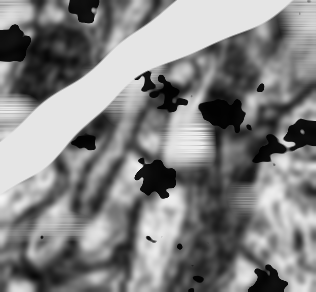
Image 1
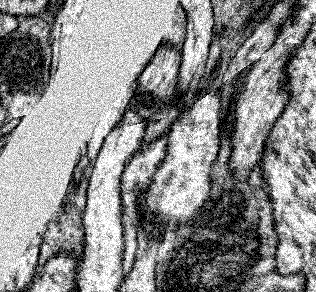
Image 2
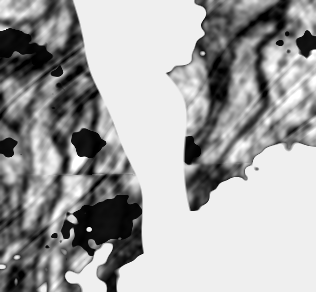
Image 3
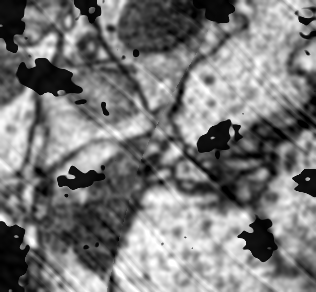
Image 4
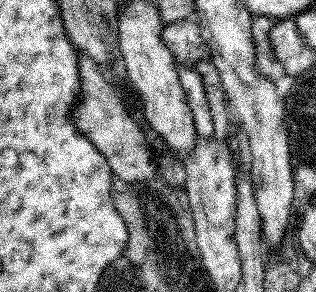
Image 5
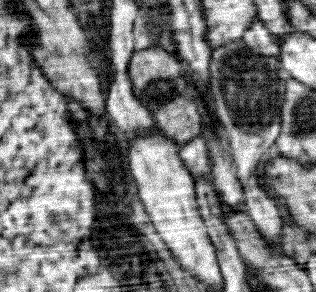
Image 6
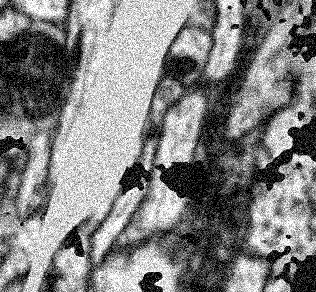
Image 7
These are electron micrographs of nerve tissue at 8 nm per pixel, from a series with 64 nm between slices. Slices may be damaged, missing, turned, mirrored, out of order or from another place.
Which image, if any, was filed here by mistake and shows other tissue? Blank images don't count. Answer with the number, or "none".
4

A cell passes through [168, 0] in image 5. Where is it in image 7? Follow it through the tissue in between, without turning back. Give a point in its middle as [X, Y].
[201, 11]

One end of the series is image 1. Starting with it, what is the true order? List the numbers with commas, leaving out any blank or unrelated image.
1, 6, 7, 2, 3, 5

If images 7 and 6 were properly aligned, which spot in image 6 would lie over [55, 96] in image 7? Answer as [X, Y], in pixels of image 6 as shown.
[236, 110]

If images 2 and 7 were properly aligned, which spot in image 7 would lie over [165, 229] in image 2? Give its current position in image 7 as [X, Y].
[157, 220]

